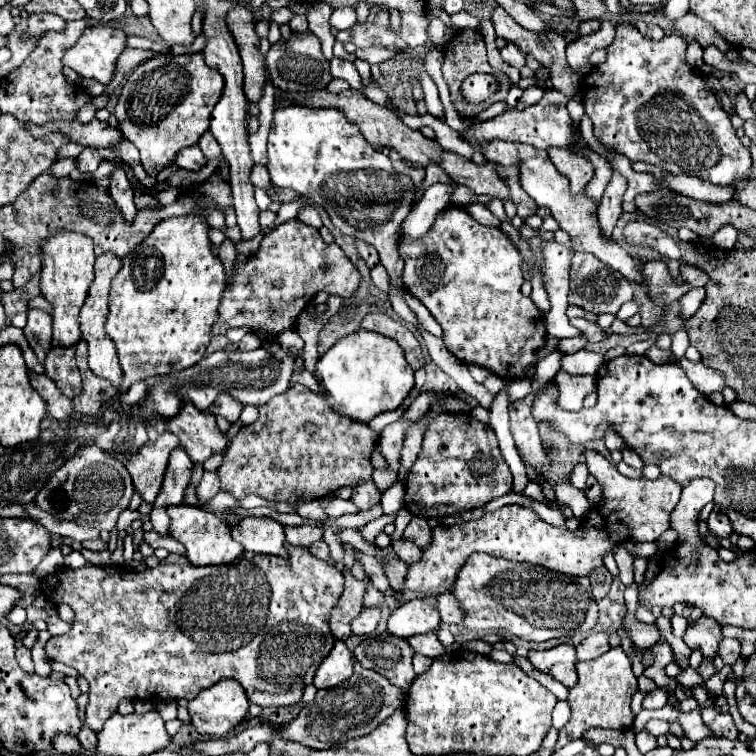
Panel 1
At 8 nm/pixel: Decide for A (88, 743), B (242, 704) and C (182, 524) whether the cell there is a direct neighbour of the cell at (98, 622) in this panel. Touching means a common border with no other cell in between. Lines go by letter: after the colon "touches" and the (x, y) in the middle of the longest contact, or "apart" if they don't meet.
A: touches (89, 727)
B: touches (221, 679)
C: touches (212, 565)

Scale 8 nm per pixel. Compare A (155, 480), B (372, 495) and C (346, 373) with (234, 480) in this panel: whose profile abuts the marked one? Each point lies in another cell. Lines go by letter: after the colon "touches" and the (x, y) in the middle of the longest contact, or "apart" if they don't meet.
A: apart
B: touches (360, 479)
C: touches (344, 415)

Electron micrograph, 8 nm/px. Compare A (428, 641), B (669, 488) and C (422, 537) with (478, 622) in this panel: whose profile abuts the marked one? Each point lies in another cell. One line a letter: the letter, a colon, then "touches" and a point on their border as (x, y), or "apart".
A: apart
B: touches (514, 561)
C: apart

